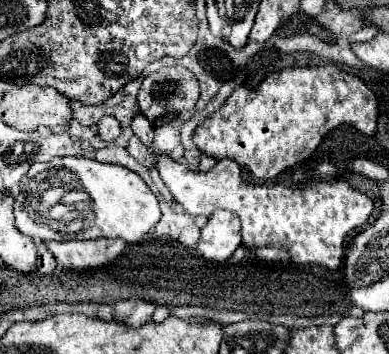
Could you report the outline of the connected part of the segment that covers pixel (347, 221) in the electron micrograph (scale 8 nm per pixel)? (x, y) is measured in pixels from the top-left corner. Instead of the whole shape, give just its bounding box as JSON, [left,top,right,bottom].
[155,155,373,269]

